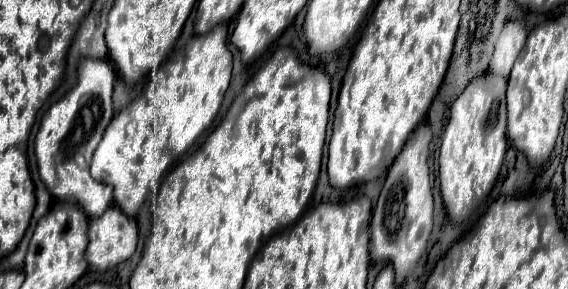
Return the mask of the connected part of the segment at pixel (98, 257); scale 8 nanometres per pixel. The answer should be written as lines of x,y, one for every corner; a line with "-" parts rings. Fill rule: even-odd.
117,206
89,222
89,244
85,258
95,272
107,272
129,260
137,248
137,224

